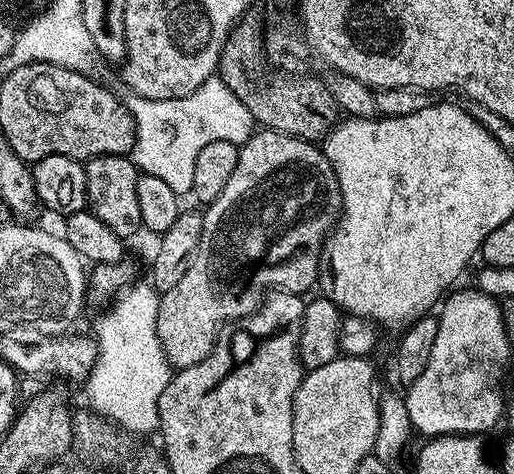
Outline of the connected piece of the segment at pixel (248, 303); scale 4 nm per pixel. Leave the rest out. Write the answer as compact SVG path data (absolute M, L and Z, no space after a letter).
M255 130L251 138L239 146L236 170L228 185L224 185L224 193L205 208L200 245L184 277L180 277L180 282L172 285L172 289L161 292L156 333L171 368L191 367L196 361L204 361L204 357L212 353L223 327L257 311L271 292L291 291L294 295L302 295L313 283L315 286L319 282L318 261L322 257L322 247L341 213L338 178L318 143L279 131Z

